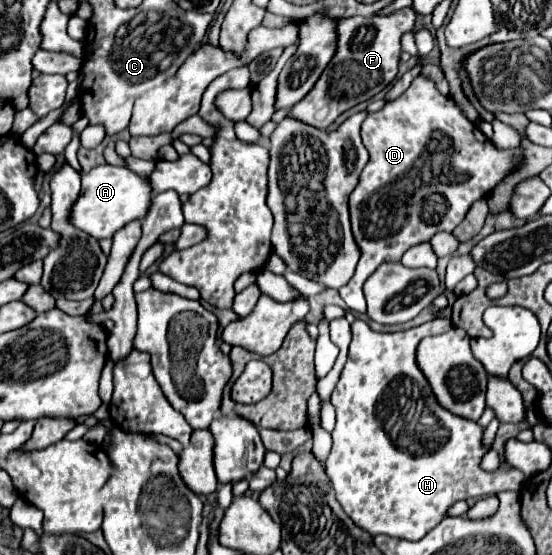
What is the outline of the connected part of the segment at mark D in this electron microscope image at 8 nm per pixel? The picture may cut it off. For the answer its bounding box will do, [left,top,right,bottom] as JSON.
[339,74,523,312]

